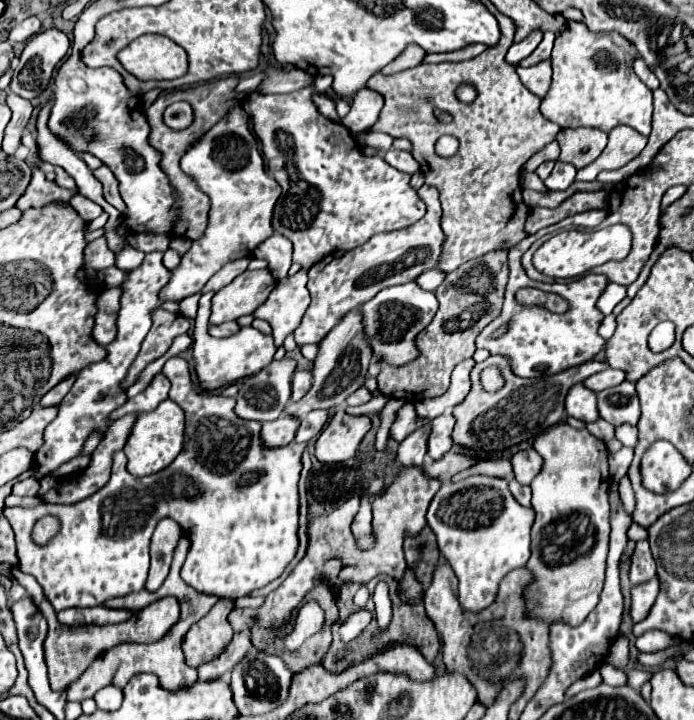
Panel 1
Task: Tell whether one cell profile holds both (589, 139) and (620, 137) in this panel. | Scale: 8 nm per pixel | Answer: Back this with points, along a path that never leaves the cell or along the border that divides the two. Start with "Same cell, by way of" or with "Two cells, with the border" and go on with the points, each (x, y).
Two cells, with the border (577, 170), (585, 168), (585, 166), (594, 162), (601, 155), (601, 152), (609, 143), (609, 133)

